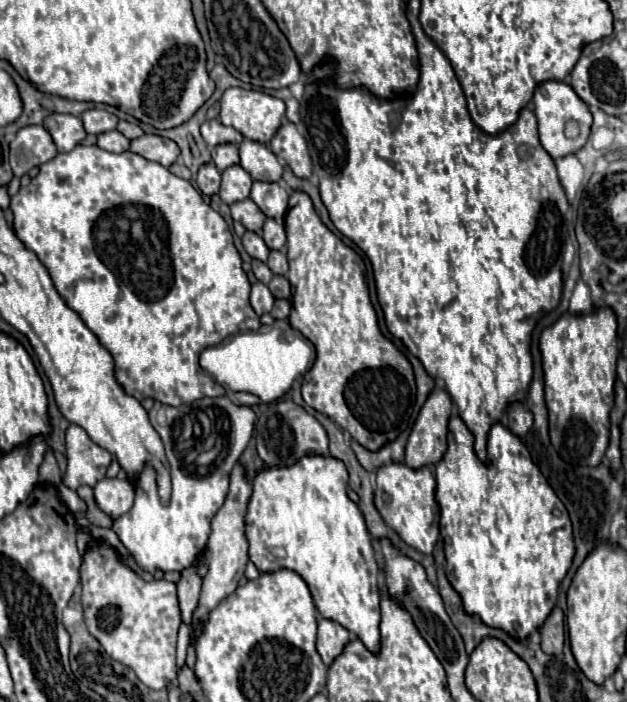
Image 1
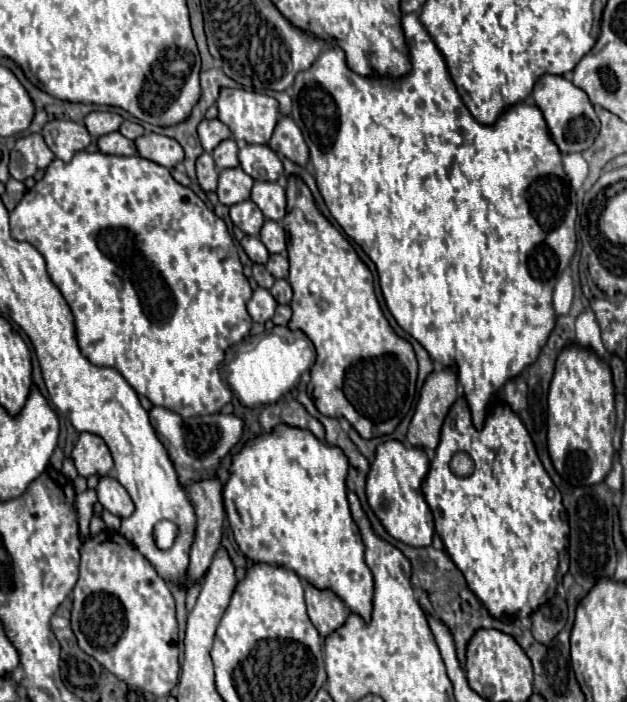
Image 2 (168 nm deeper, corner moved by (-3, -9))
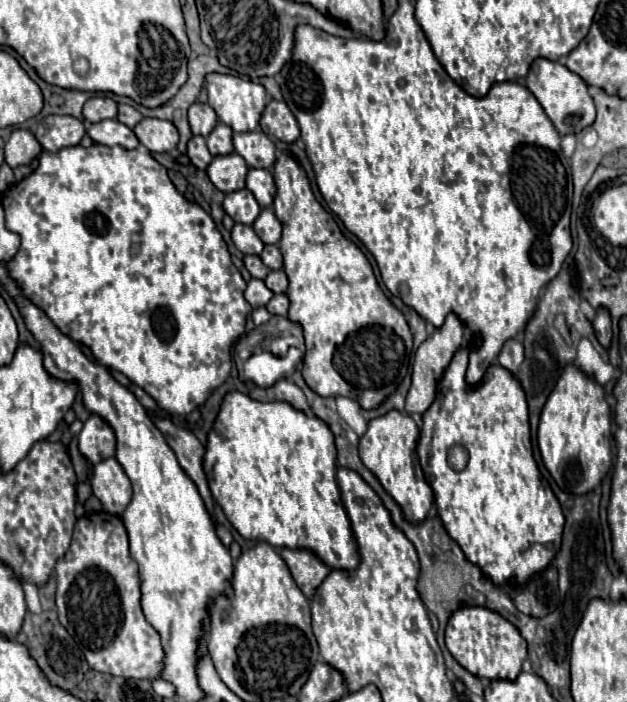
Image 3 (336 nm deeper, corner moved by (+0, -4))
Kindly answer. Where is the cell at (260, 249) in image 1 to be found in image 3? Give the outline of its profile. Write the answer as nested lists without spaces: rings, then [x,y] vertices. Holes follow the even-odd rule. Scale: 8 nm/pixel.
[[[235,223],[235,227],[231,229],[231,239],[235,247],[245,255],[259,255],[263,251],[263,241],[257,237],[253,227],[249,225]]]

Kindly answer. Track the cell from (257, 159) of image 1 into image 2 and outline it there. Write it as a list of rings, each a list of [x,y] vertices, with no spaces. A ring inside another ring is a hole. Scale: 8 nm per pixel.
[[[248,144],[240,150],[238,158],[240,158],[242,170],[250,174],[254,180],[276,182],[284,174],[280,158],[268,146]]]

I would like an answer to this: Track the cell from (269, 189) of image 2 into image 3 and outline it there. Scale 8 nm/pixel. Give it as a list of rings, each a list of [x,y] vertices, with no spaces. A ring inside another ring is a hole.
[[[251,169],[247,173],[247,189],[255,195],[261,207],[273,205],[275,197],[275,181],[269,169]]]

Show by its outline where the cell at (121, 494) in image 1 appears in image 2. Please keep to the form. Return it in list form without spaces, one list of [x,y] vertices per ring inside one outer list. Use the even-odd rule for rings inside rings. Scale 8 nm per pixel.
[[[108,476],[100,478],[96,492],[98,492],[98,502],[104,506],[104,510],[120,518],[132,516],[134,512],[132,498],[128,496],[126,488],[116,478],[108,478]]]

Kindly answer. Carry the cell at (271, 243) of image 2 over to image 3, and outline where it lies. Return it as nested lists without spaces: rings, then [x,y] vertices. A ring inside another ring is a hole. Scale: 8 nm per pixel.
[[[263,209],[261,211],[261,215],[255,219],[255,223],[253,223],[253,229],[255,229],[255,233],[261,237],[261,241],[263,243],[271,243],[271,245],[275,245],[279,239],[281,239],[281,223],[279,223],[279,219],[275,217],[275,213],[273,213],[273,209]]]

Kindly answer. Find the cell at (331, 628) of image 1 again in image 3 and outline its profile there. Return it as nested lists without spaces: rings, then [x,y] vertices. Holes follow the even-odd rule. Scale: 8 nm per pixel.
[[[281,547],[279,553],[285,559],[287,567],[291,569],[291,575],[299,589],[305,593],[307,599],[311,599],[315,587],[319,587],[321,581],[329,575],[331,571],[329,565],[321,563],[321,559],[317,559],[317,555],[313,555],[313,551],[309,549]]]

